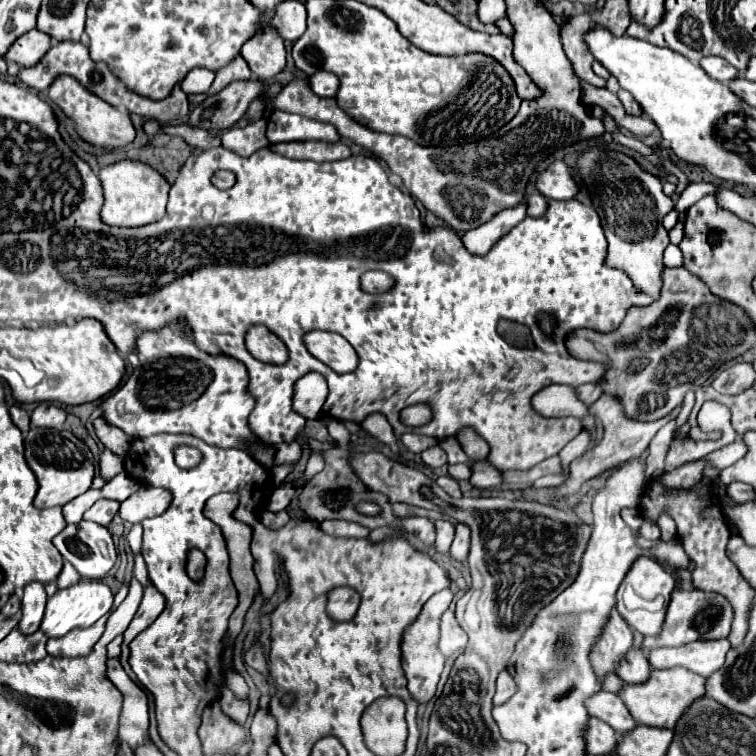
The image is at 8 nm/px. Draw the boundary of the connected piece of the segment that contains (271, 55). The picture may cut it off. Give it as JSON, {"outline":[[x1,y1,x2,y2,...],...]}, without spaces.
{"outline":[[261,24,261,32,241,46,241,56,247,60,257,80,267,82,284,69,286,50,283,43,271,24]]}

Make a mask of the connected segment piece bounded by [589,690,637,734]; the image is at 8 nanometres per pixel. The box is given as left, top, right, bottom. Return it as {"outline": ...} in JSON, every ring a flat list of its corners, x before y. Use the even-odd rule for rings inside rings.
{"outline":[[605,690,597,692,597,696,589,700,589,712,595,718,605,720,617,734,627,734,629,730,637,728,637,722,633,720,627,706,623,704,623,700,617,694,611,694]]}

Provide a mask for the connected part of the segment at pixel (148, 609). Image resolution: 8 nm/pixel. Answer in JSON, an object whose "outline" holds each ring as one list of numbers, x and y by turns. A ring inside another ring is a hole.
{"outline":[[153,584,145,586,141,606,139,606,137,614,133,616,129,628,123,632,123,644,121,644,119,662,121,662,121,666,125,668,125,672,129,674,129,677,142,688,143,686,138,681,133,670,131,670,129,662,127,662,127,658,129,658,129,642,131,642,131,638,135,638,139,632,143,632,143,630,163,612,163,608,165,608,165,598,163,598,163,594,159,594,159,592,153,588]]}

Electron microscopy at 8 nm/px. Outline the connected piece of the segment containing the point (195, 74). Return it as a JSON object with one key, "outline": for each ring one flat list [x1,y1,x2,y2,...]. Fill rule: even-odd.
{"outline":[[193,68,181,82,181,88,185,94,203,94,209,90,213,78,215,74,209,72,207,68]]}

